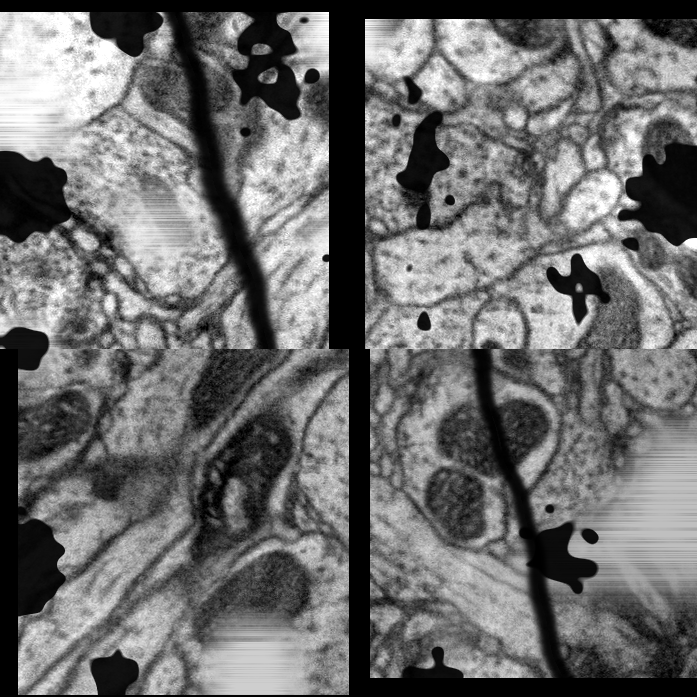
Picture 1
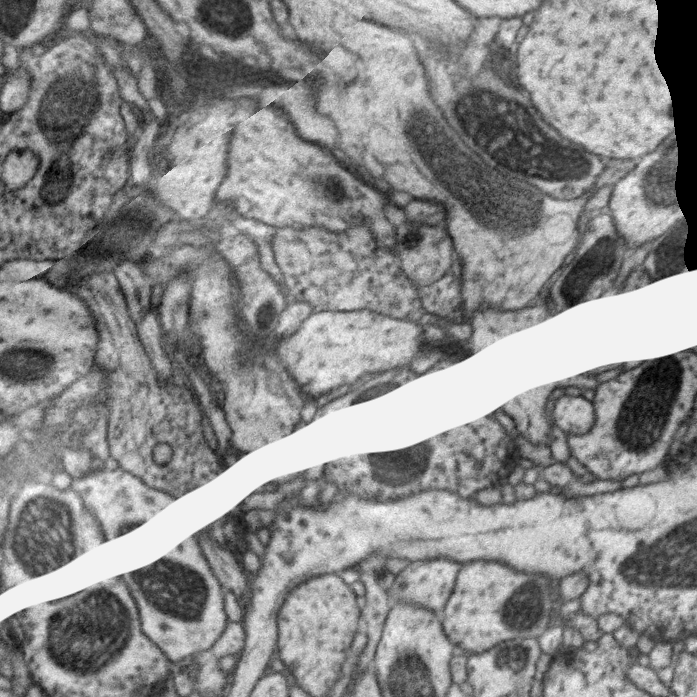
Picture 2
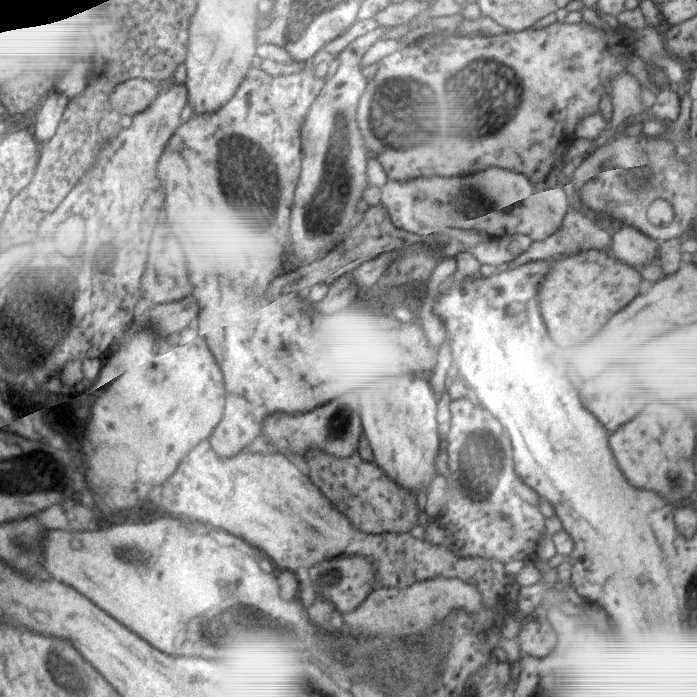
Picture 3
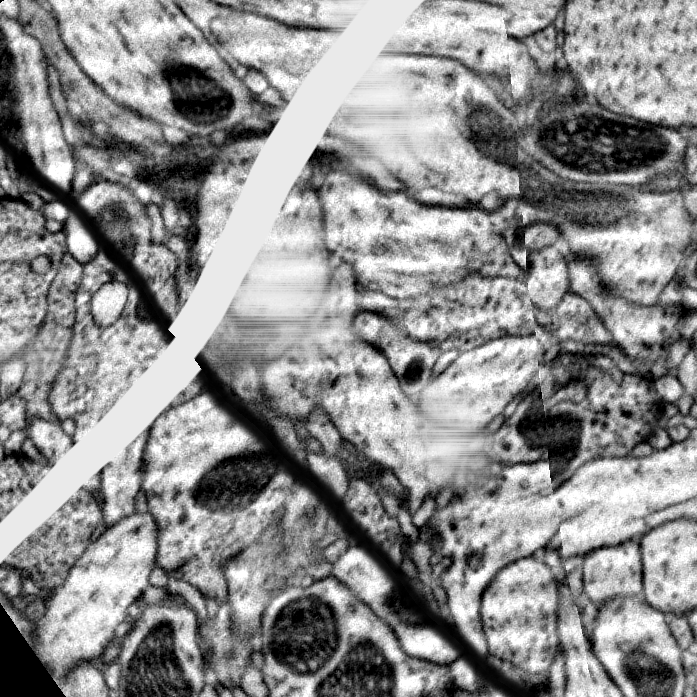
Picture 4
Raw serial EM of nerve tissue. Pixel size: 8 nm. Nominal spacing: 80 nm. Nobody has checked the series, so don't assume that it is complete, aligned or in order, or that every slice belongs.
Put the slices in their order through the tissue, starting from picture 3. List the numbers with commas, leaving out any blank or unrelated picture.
3, 4, 2, 1

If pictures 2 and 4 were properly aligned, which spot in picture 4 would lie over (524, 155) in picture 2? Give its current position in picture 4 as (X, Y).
(611, 156)

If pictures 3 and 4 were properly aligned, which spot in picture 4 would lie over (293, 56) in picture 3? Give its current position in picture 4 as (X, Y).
(180, 610)

